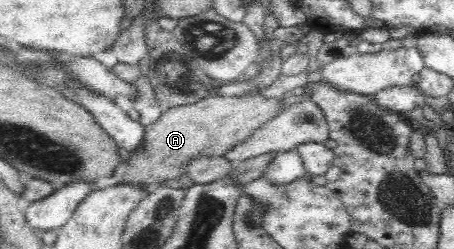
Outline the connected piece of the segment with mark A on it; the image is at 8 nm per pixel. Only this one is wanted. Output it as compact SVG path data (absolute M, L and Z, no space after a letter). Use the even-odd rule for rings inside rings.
M255 91L242 97L213 95L165 109L156 123L145 127L144 149L131 155L128 171L121 183L147 186L155 182L178 180L187 162L201 156L225 156L232 147L289 107L290 104L283 98L264 97L260 91Z

